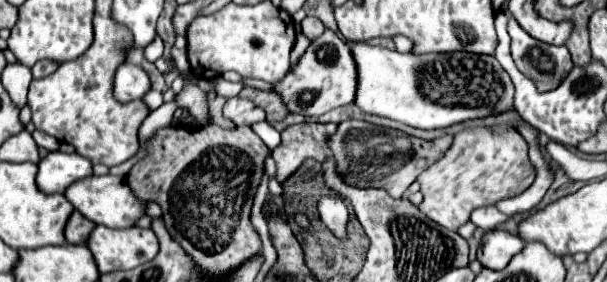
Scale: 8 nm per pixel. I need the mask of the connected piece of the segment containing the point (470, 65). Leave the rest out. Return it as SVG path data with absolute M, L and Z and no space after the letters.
M353 42L349 48L357 66L355 104L363 112L433 130L471 118L485 118L513 106L511 78L495 56L471 52L401 54L367 42Z

